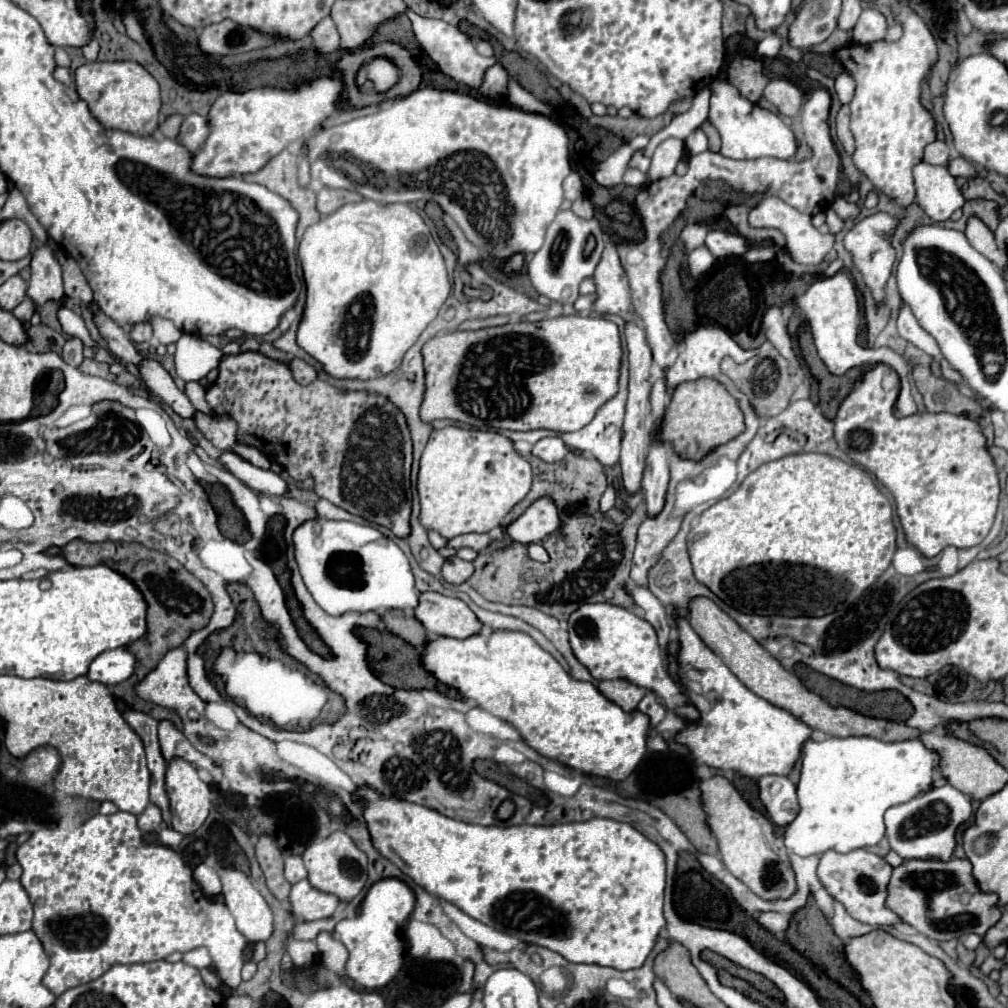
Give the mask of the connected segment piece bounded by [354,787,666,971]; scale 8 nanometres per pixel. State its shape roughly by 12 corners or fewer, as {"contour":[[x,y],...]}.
{"contour":[[360,787],[374,847],[570,963],[638,969],[666,857],[630,823],[472,825]]}

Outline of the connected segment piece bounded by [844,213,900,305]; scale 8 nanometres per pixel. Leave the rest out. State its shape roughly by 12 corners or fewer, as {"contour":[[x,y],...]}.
{"contour":[[860,219],[844,249],[878,305],[884,305],[898,219]]}

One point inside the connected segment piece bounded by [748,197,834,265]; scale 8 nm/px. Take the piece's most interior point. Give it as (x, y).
(806, 245)

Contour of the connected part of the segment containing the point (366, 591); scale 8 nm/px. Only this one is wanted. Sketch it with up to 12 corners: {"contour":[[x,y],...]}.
{"contour":[[314,519],[296,561],[330,615],[416,609],[408,557],[378,529]]}

